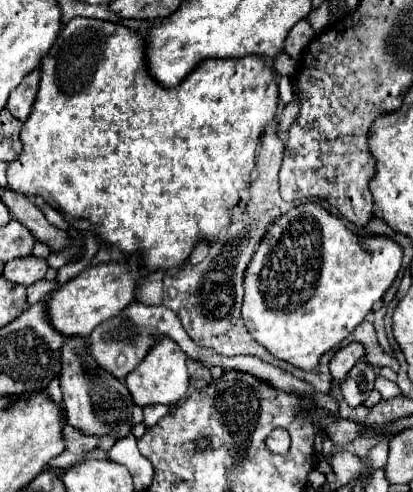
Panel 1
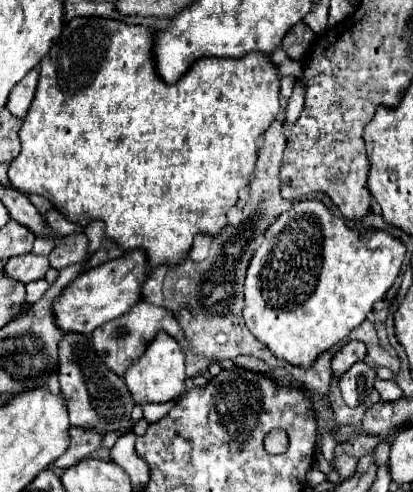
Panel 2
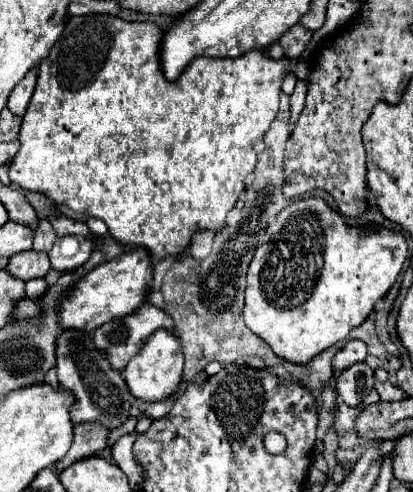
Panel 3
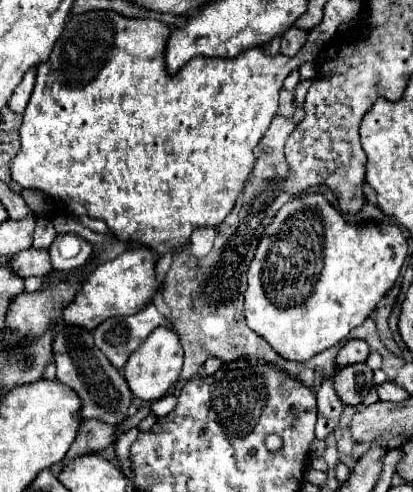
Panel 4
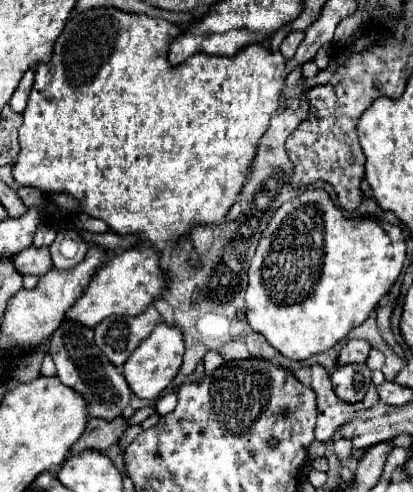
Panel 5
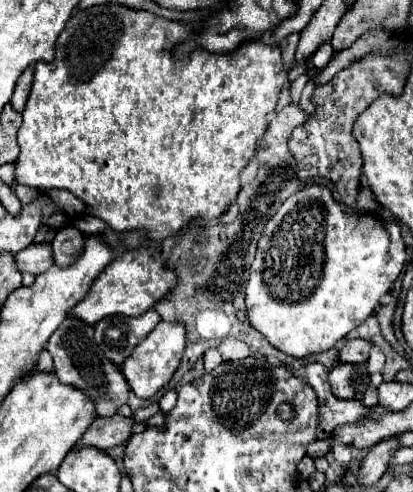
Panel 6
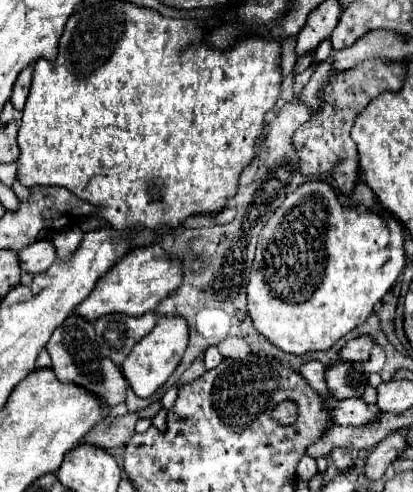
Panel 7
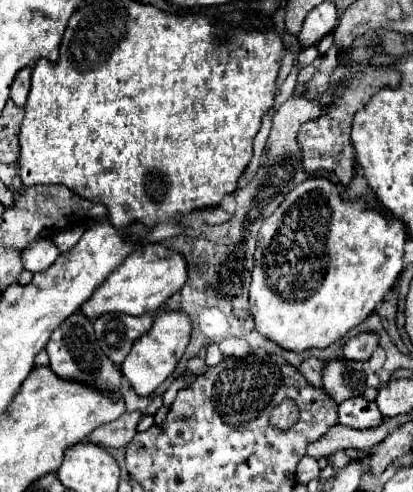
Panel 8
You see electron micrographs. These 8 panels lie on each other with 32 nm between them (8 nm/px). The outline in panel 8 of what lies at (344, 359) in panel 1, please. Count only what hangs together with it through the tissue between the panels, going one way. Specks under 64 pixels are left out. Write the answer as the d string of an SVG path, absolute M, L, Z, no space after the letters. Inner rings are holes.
M362 332L360 336L354 336L344 344L342 356L346 360L368 360L376 348L378 348L376 336Z

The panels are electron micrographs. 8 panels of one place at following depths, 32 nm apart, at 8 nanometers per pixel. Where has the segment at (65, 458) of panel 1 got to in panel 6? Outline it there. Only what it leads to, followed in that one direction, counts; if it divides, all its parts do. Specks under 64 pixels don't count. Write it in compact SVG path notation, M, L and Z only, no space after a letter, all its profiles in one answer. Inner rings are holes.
M112 416L112 418L96 418L90 428L84 432L84 436L76 442L74 450L80 450L84 446L94 446L98 450L106 450L112 446L120 446L128 440L130 436L130 428L132 428L134 420L132 416Z

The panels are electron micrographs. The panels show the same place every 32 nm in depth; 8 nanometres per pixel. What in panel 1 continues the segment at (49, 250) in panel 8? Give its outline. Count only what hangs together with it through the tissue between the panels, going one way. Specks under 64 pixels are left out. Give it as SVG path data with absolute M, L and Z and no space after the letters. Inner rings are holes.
M26 256L20 260L10 260L8 264L4 264L4 278L8 282L14 284L22 284L22 286L30 286L38 280L44 278L48 270L48 264L44 258L36 258L36 256Z

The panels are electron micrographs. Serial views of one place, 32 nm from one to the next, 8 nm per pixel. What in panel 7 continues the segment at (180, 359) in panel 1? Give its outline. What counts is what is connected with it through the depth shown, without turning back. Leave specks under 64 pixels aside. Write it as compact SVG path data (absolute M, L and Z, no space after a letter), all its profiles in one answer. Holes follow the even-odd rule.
M160 318L154 326L154 330L144 336L130 352L130 356L122 364L122 374L130 382L130 388L140 398L150 398L176 370L176 366L182 360L182 354L188 344L188 324L184 318Z

